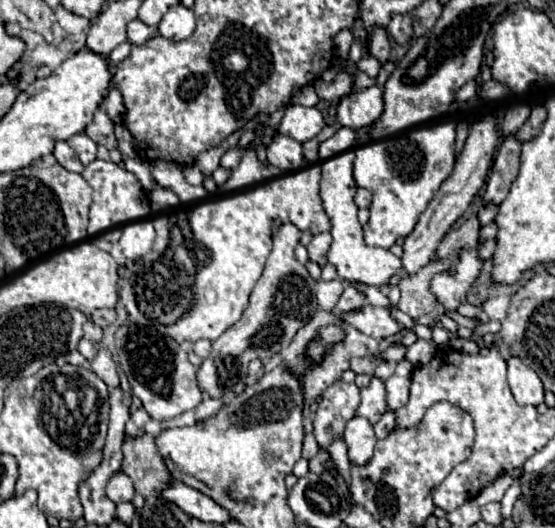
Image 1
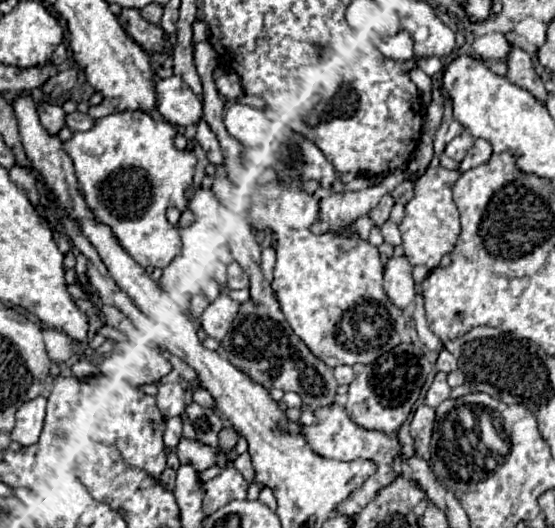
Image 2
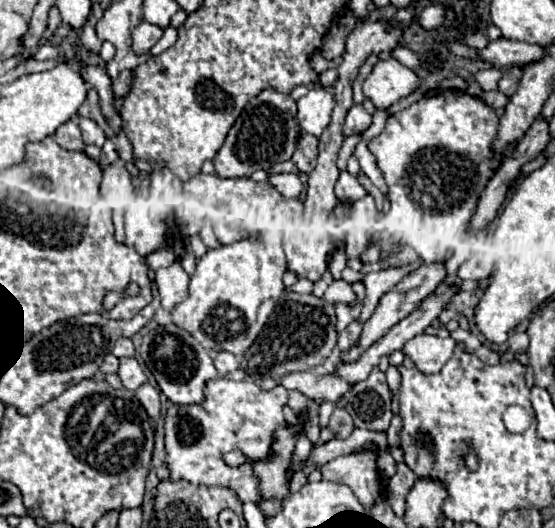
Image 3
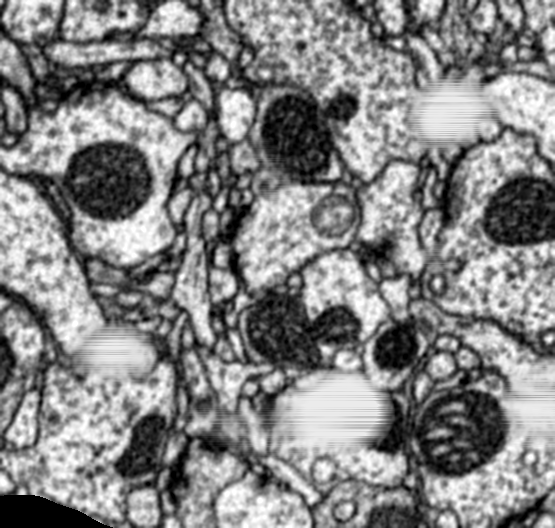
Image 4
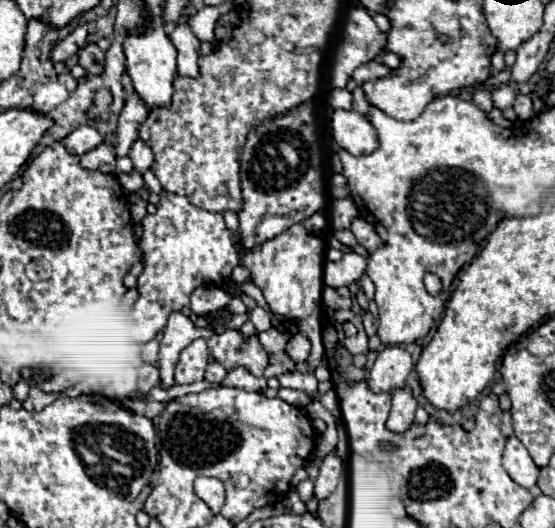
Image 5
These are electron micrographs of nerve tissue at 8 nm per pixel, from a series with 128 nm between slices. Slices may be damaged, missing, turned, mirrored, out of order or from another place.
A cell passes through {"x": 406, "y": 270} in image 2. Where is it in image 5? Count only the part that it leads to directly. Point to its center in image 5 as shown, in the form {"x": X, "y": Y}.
{"x": 174, "y": 339}

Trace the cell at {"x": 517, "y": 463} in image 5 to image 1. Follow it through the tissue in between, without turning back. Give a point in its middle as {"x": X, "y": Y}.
{"x": 529, "y": 391}

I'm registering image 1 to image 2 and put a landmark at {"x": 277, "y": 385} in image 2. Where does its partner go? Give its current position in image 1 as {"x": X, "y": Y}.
{"x": 269, "y": 359}

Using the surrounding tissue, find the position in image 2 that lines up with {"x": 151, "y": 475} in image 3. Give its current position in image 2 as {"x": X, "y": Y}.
{"x": 420, "y": 490}

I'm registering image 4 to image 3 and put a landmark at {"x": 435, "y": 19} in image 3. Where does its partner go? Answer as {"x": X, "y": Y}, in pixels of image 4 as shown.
{"x": 121, "y": 18}

